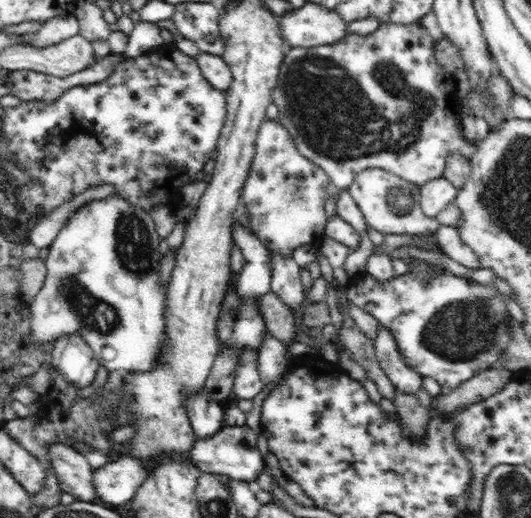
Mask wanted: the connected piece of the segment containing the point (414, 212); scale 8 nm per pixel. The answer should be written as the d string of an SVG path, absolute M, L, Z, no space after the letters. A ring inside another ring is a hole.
M377 168L365 169L354 178L349 185L348 193L357 203L359 209L365 216L365 221L377 229L377 231L387 235L419 235L426 232L435 233L441 227L437 220L425 216L422 213L420 201L420 189L411 182L390 174Z

